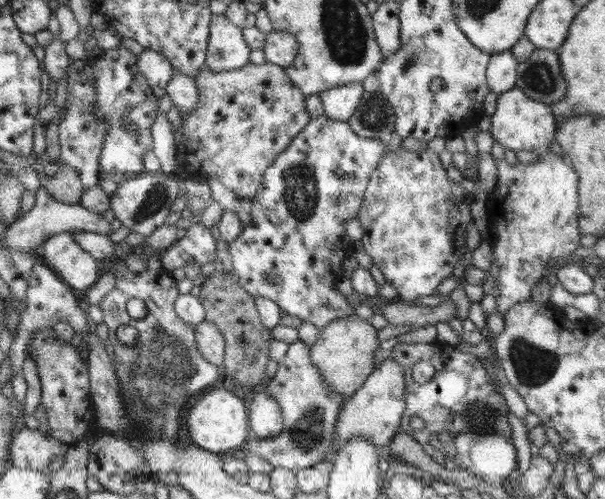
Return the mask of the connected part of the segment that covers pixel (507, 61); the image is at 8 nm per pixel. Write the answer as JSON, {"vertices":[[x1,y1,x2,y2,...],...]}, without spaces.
{"vertices":[[506,50,500,53,491,54,489,65,486,67,487,84,489,90,499,95,516,87,517,66,511,51]]}

